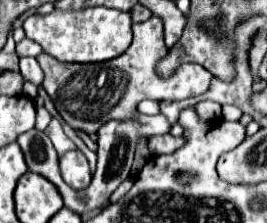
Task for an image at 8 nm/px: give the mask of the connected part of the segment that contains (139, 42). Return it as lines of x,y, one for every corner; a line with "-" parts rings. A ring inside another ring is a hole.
151,16
147,22
133,24
133,42
131,46
117,58
99,64
65,64
55,60
49,54
37,56
45,72
43,88
51,96
61,118
87,134
95,134
101,124
109,120
133,120
137,112
137,104
141,100
185,100
191,96
201,96
209,88
209,80
213,78
199,64
183,64
177,72
163,80
155,74
155,64
167,54
167,46
163,42
163,22
157,16

